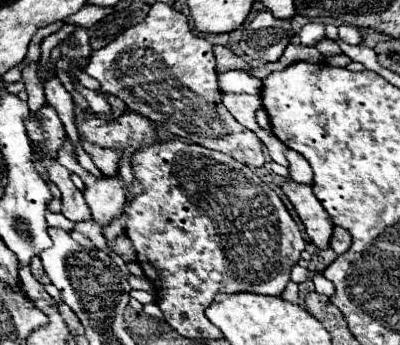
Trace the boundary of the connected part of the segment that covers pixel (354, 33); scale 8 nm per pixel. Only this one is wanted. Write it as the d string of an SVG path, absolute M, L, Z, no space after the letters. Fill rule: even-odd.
M340 24L338 26L340 38L344 38L348 44L360 44L360 28L350 26L350 24Z

